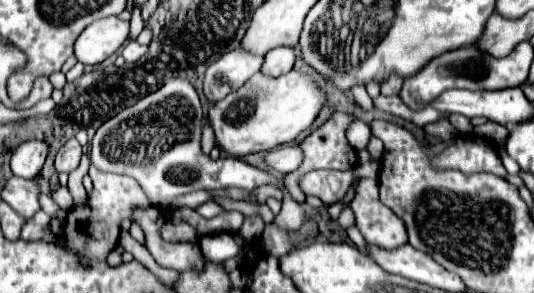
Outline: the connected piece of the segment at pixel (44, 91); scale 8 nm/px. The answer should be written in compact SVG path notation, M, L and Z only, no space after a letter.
M40 78L40 80L36 80L36 86L34 86L34 90L32 90L32 94L24 100L24 102L20 102L20 108L32 108L34 104L38 104L40 100L44 100L44 98L50 98L52 96L52 84L48 82L48 78Z

